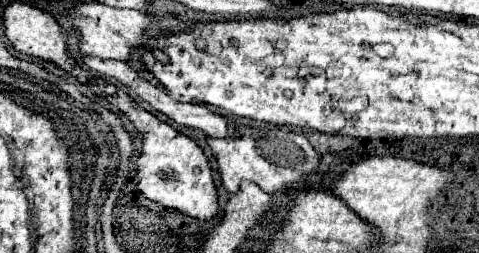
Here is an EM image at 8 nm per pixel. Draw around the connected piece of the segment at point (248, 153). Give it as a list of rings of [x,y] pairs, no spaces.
[[[230,124],[228,138],[214,140],[208,136],[208,144],[216,154],[222,184],[232,194],[240,190],[240,184],[244,180],[258,184],[268,194],[284,192],[288,188],[294,188],[294,184],[302,182],[306,176],[316,174],[320,166],[320,154],[310,146],[304,136],[294,132],[282,132],[278,126],[272,124]]]

